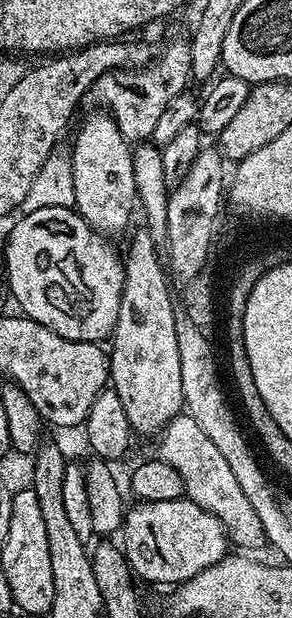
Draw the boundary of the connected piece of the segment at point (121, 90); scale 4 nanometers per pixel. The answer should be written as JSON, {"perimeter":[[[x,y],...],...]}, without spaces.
{"perimeter":[[[190,40],[171,41],[163,49],[163,54],[156,56],[152,64],[146,67],[136,67],[133,69],[114,69],[111,73],[103,73],[101,79],[97,79],[91,85],[89,94],[90,100],[95,100],[96,106],[102,107],[106,112],[111,114],[111,118],[117,123],[121,135],[129,143],[143,143],[153,135],[153,127],[157,127],[157,119],[165,112],[165,107],[177,99],[188,88],[187,81],[192,80],[191,60],[189,51],[191,50]]]}

